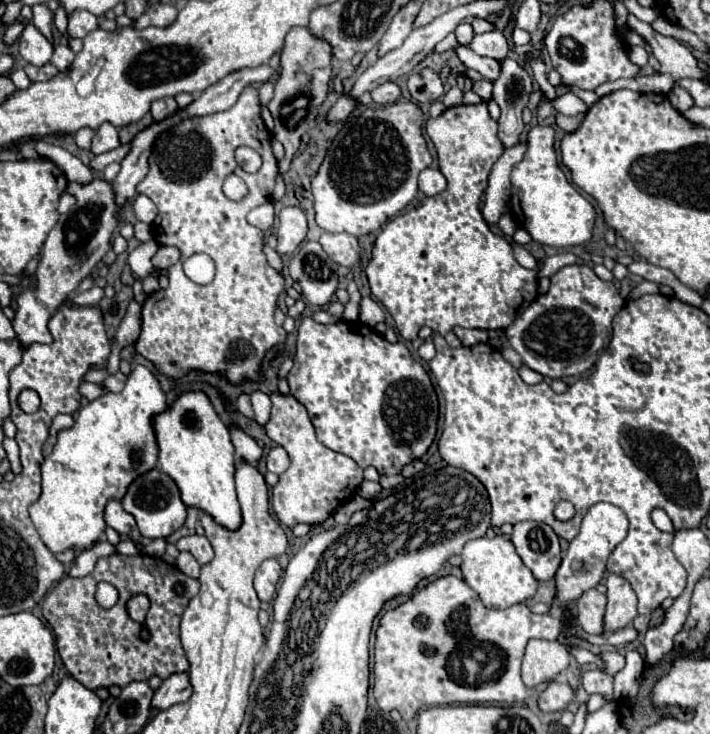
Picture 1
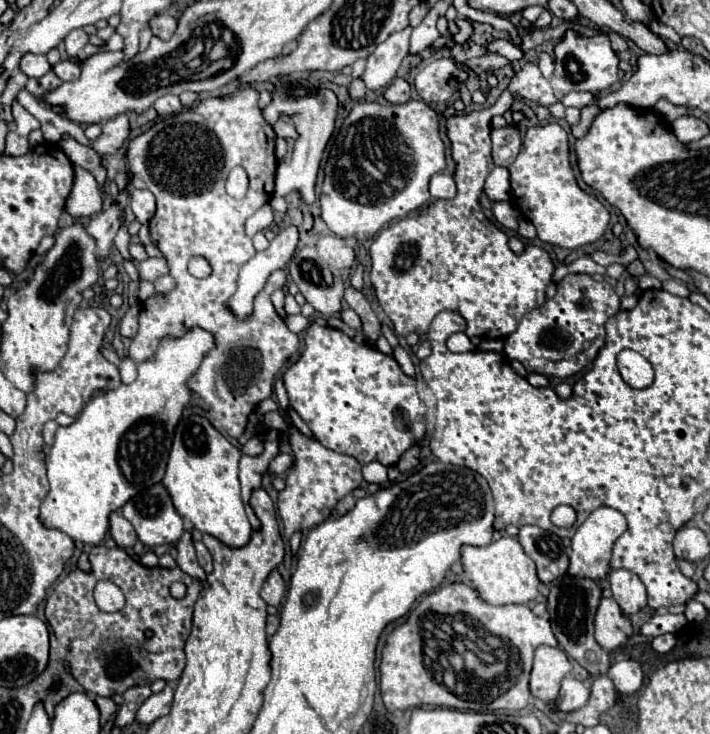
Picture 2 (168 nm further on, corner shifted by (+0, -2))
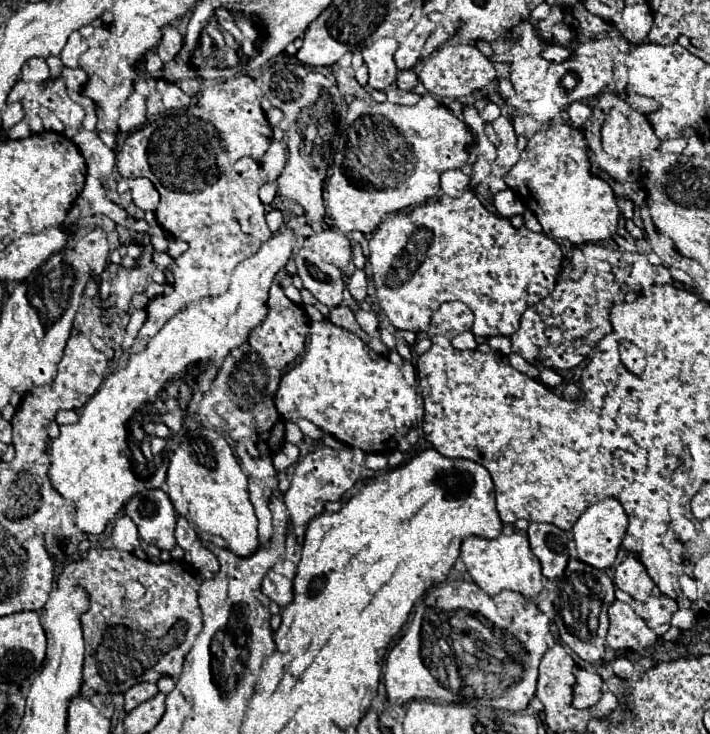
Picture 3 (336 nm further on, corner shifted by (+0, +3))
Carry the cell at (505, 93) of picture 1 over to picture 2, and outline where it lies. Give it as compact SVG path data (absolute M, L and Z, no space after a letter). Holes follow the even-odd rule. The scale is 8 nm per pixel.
M506 125L504 129L494 129L492 131L492 159L496 167L510 167L510 163L514 163L518 151L522 147L520 141L520 133L518 133L518 125Z

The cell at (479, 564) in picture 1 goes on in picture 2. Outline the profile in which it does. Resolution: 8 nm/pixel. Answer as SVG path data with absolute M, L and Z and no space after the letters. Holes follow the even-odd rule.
M502 537L492 541L486 547L462 547L462 565L466 577L472 581L474 589L480 597L490 605L506 605L506 603L528 603L536 599L540 579L536 575L534 561L524 553L520 541L516 537Z

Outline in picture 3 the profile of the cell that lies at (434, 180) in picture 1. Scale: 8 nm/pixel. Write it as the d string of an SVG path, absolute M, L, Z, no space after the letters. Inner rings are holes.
M446 170L440 174L440 190L446 196L460 196L468 186L468 176L460 170Z

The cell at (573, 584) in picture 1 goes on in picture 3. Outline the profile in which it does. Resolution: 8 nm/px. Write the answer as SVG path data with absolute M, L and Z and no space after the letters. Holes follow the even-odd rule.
M604 498L596 504L592 504L574 524L572 528L572 540L576 544L576 552L578 552L578 560L580 562L586 562L598 570L606 570L614 558L616 558L616 552L620 548L620 542L626 534L626 526L628 526L628 520L626 520L626 514L620 506L620 502L616 498Z

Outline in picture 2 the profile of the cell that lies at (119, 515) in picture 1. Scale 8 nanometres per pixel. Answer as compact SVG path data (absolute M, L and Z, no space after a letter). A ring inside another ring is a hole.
M112 513L112 515L110 515L110 535L112 535L112 539L116 541L116 545L122 547L122 549L134 547L134 543L138 541L132 523L126 521L126 519L124 519L122 515L118 515L118 513Z

